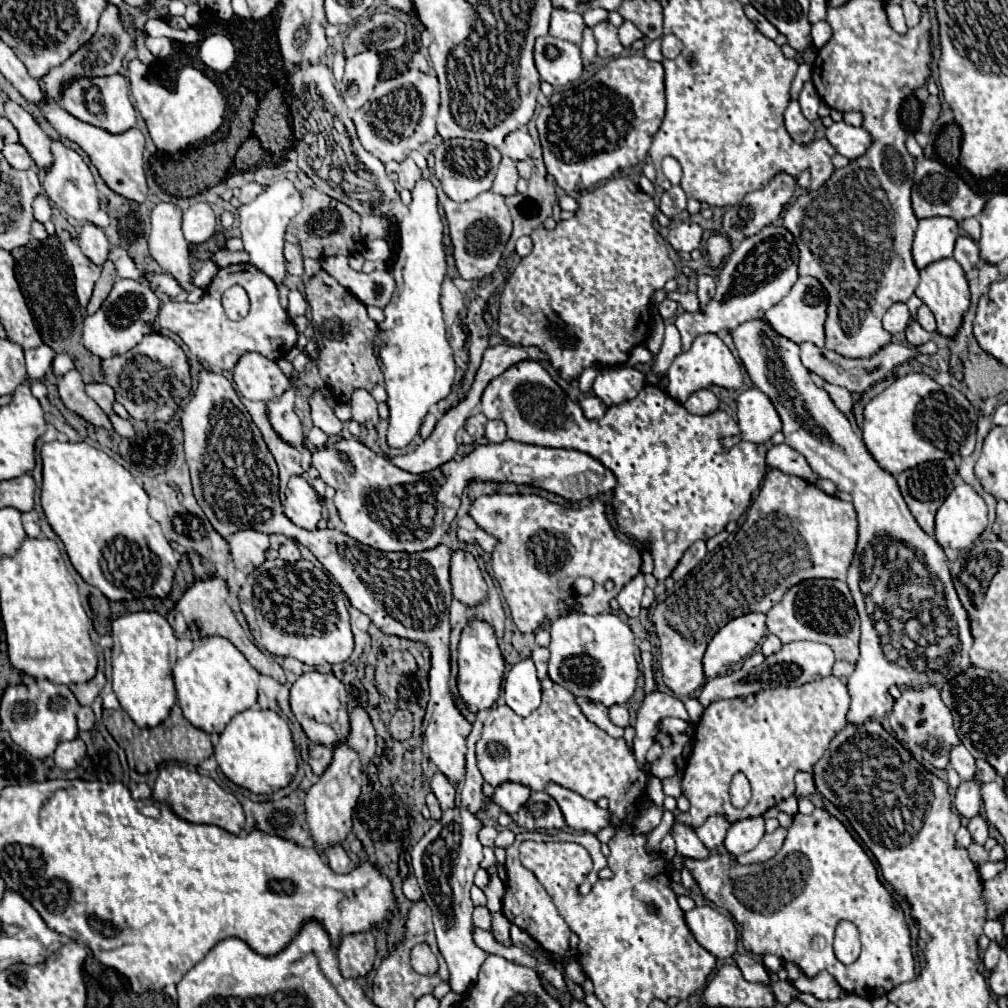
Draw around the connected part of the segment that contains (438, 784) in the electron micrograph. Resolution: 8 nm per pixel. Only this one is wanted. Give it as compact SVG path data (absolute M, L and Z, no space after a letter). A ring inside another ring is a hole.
M434 772L430 778L430 788L434 792L434 796L438 798L442 808L452 808L454 806L454 784L442 774L442 772Z

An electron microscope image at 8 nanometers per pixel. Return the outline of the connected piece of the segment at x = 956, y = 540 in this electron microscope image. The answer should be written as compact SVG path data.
M966 482L958 484L936 514L936 540L942 548L966 550L986 528L988 508Z

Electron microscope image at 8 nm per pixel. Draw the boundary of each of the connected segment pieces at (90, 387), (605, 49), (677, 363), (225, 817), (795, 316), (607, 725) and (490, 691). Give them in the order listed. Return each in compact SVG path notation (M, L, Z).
M86 384L86 394L108 414L112 412L112 402L114 402L114 390L108 384Z
M610 20L598 22L596 26L592 26L592 32L594 32L596 44L598 44L598 56L600 58L620 56L622 46L620 46L620 40L616 34L616 26Z
M698 336L692 344L692 348L680 356L674 358L670 372L668 372L670 384L668 384L668 394L684 404L694 392L706 390L710 386L720 386L726 390L738 390L742 386L742 368L734 354L728 350L728 346L718 338L718 336Z
M172 764L172 766L160 768L160 774L152 790L152 798L168 804L180 818L192 824L214 824L232 834L240 834L244 828L244 810L240 802L230 792L220 788L212 778L198 774L188 766Z
M802 276L798 282L792 286L792 290L764 314L764 320L772 326L774 332L780 336L802 344L802 342L812 342L816 346L824 346L824 316L826 316L826 304L828 296L818 280L812 280L812 276Z
M576 696L576 702L578 702L580 710L584 712L584 716L586 716L590 722L594 722L596 726L600 726L604 732L608 732L608 734L614 736L614 738L624 736L624 730L622 730L620 726L614 726L614 724L610 722L610 714L608 714L610 708L608 708L608 706L604 706L602 702L592 702L592 700L582 698L582 696Z
M472 618L462 630L460 646L458 646L458 690L462 700L472 712L486 710L498 700L502 674L504 674L504 658L494 628L486 620Z

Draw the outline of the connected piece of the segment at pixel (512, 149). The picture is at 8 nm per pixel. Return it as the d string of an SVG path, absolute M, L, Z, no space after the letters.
M518 128L516 132L510 132L500 148L500 152L512 160L526 160L534 150L534 142L526 128Z

